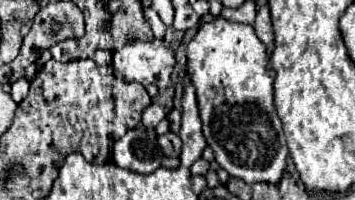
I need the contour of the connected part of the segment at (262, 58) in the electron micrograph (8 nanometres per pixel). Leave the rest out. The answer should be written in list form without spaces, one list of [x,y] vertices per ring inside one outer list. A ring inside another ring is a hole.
[[[218,16],[214,22],[200,24],[196,36],[190,40],[186,48],[186,70],[192,86],[196,88],[200,118],[202,118],[202,130],[208,146],[214,150],[216,162],[236,178],[242,178],[244,182],[272,182],[276,184],[282,178],[282,172],[286,168],[288,148],[286,138],[282,132],[282,122],[274,110],[272,102],[272,82],[274,72],[268,68],[268,56],[266,46],[258,40],[254,28],[250,24],[240,22],[226,22],[222,16]]]

